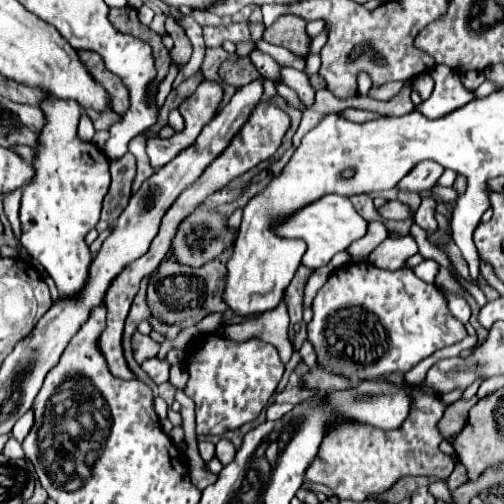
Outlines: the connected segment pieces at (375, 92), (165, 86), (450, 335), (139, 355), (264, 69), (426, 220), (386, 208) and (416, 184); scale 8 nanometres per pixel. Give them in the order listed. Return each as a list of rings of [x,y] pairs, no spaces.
[[[393,81],[393,83],[385,83],[381,87],[371,87],[369,97],[379,99],[379,101],[389,101],[401,87],[403,87],[403,81]]]
[[[171,64],[169,67],[169,72],[165,79],[159,84],[158,93],[156,96],[156,103],[158,111],[162,108],[167,96],[172,90],[172,84],[178,75],[178,69],[176,65]]]
[[[367,261],[349,263],[335,271],[313,299],[313,311],[315,317],[307,325],[307,333],[317,351],[319,365],[345,377],[355,375],[359,379],[375,379],[389,373],[403,375],[419,361],[433,355],[437,349],[443,349],[467,337],[465,325],[451,315],[445,297],[435,285],[421,281],[411,269],[383,271]]]
[[[141,333],[133,335],[133,355],[135,355],[137,363],[157,357],[157,353],[159,353],[159,343],[153,341],[149,335],[141,335]]]
[[[253,49],[253,51],[249,53],[249,59],[251,59],[251,63],[257,67],[257,71],[259,71],[263,77],[267,77],[267,79],[271,79],[271,81],[281,81],[281,73],[279,73],[281,67],[275,63],[275,59],[271,59],[269,55],[265,55],[265,53],[257,51],[257,49]]]
[[[425,199],[421,207],[415,213],[415,223],[425,229],[425,231],[437,231],[437,221],[435,221],[435,201]]]
[[[389,201],[389,205],[383,205],[379,209],[379,213],[385,219],[395,219],[395,221],[407,221],[413,219],[413,211],[409,209],[409,205],[401,203],[401,201]]]
[[[423,161],[405,179],[401,179],[397,187],[401,191],[409,189],[409,191],[415,191],[415,193],[419,193],[423,189],[431,189],[437,183],[437,179],[443,175],[443,171],[445,169],[441,169],[441,165],[437,165],[435,161]]]

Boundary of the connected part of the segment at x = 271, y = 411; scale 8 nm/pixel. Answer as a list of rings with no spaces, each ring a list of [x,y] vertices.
[[[271,403],[269,407],[267,407],[267,419],[269,421],[277,421],[277,419],[281,419],[285,413],[289,413],[293,409],[293,405],[279,405],[279,403]]]

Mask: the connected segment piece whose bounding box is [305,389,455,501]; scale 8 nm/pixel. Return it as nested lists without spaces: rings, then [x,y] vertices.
[[[421,389],[409,391],[411,409],[407,419],[399,429],[383,431],[365,423],[341,423],[337,429],[331,429],[323,441],[317,457],[309,463],[307,479],[313,483],[323,483],[331,487],[339,499],[365,501],[371,495],[381,495],[389,491],[403,477],[439,477],[447,479],[455,469],[451,457],[441,453],[439,445],[443,435],[437,429],[447,405],[439,395],[427,395]]]

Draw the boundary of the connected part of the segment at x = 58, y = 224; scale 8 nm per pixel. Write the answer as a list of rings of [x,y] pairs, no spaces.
[[[47,95],[41,101],[41,111],[45,113],[45,125],[37,137],[37,149],[35,149],[35,161],[33,179],[23,187],[23,199],[21,199],[21,243],[31,253],[33,259],[37,259],[45,271],[53,277],[57,283],[59,295],[65,297],[65,293],[77,293],[81,285],[85,285],[85,273],[89,273],[89,261],[91,253],[85,245],[85,235],[95,229],[101,213],[101,201],[109,191],[111,175],[109,175],[109,157],[91,141],[81,141],[77,137],[77,125],[81,117],[81,105],[77,101],[63,101],[55,95]]]

